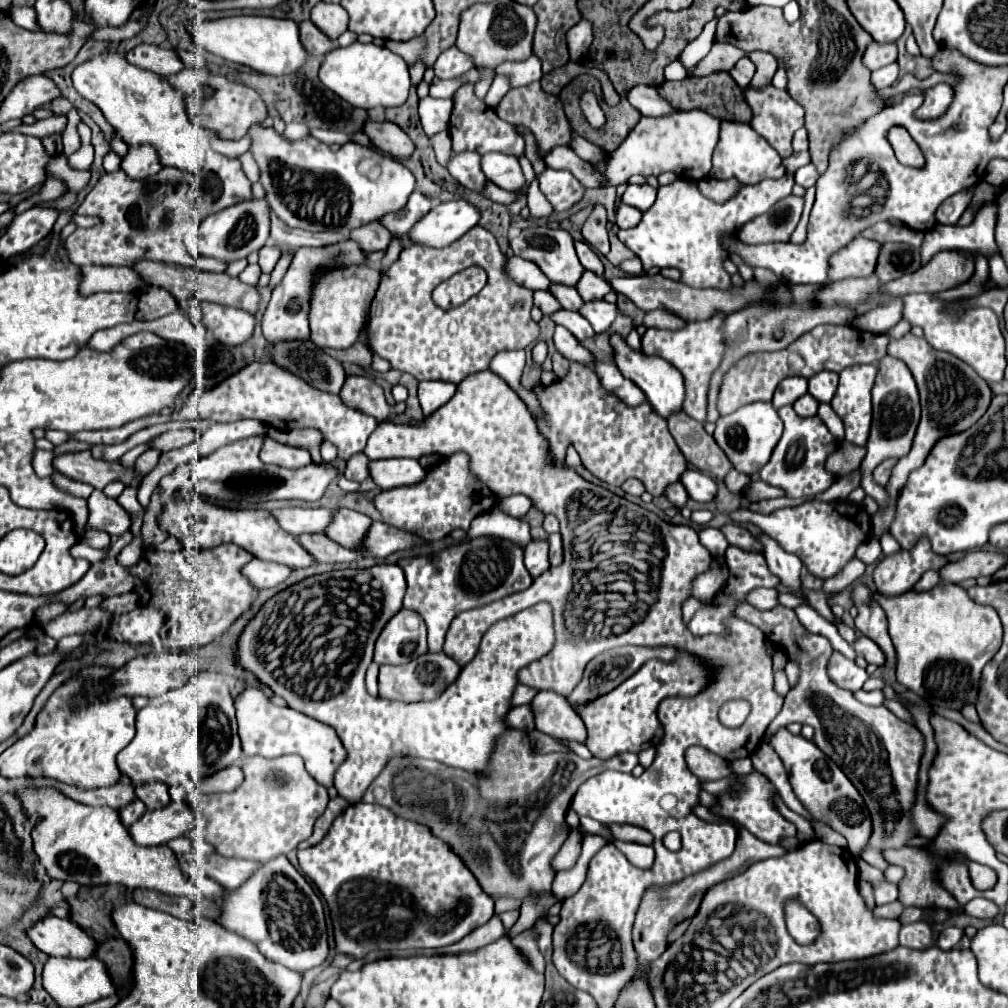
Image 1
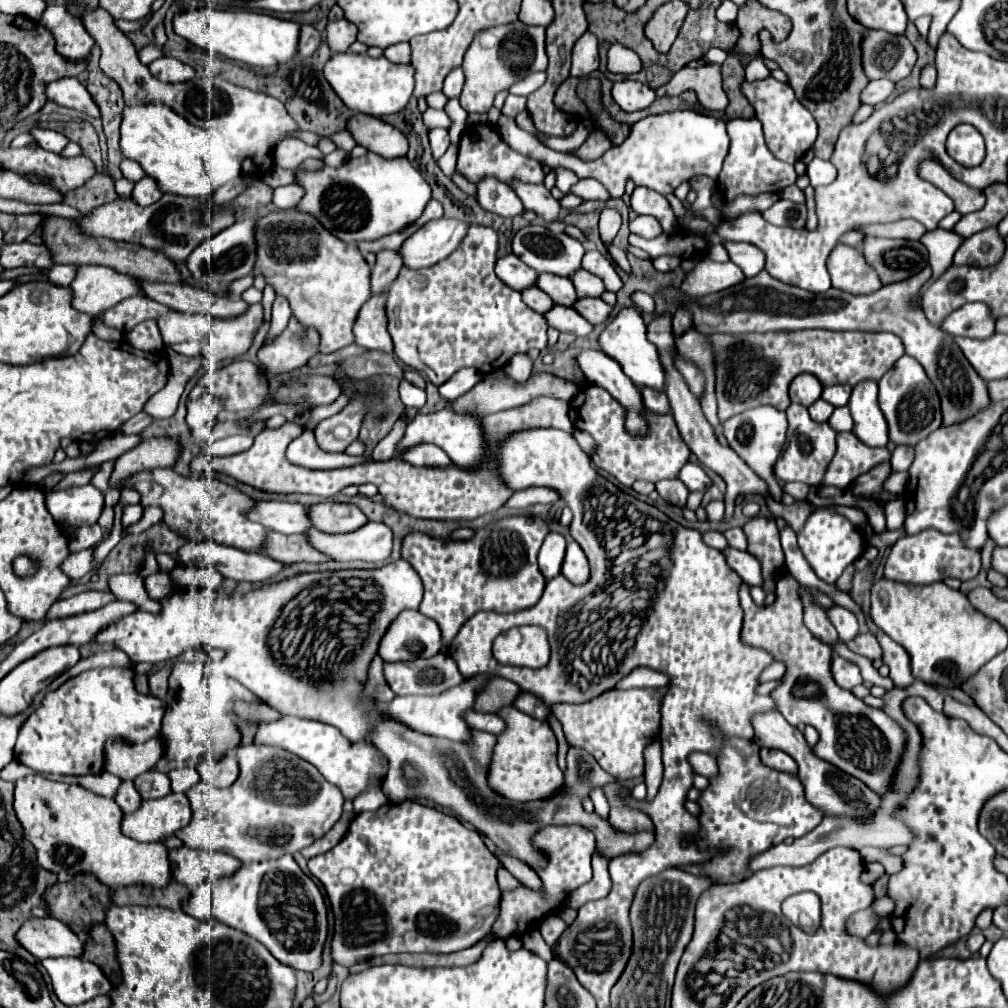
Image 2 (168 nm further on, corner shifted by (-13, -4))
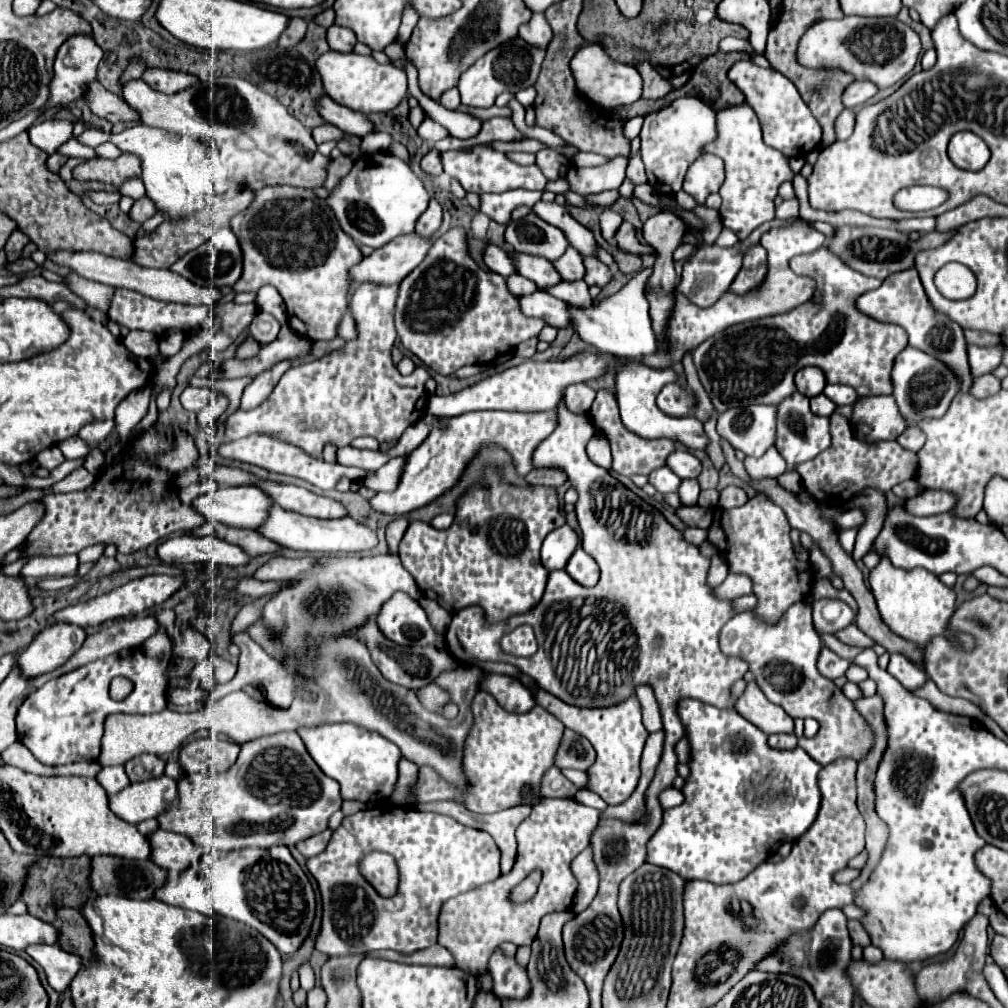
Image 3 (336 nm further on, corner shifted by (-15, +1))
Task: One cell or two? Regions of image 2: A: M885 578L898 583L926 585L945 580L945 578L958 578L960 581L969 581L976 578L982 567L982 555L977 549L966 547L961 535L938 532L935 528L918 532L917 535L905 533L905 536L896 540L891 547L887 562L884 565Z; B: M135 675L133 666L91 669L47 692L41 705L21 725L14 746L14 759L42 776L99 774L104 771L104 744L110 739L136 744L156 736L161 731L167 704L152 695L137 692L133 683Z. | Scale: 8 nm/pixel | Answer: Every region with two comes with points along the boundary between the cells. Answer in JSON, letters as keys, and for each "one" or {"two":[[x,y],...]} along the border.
{"A":"one","B":"one"}

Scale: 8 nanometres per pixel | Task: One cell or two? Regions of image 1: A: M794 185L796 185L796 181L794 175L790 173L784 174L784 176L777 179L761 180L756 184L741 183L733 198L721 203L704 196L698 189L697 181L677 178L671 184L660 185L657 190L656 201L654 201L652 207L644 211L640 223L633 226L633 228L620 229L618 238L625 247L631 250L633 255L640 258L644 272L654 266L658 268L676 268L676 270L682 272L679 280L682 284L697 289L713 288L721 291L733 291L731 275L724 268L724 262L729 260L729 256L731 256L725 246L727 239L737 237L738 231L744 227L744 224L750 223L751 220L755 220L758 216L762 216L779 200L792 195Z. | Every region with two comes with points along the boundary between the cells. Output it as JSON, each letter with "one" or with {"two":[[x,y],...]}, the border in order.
{"A":"one"}

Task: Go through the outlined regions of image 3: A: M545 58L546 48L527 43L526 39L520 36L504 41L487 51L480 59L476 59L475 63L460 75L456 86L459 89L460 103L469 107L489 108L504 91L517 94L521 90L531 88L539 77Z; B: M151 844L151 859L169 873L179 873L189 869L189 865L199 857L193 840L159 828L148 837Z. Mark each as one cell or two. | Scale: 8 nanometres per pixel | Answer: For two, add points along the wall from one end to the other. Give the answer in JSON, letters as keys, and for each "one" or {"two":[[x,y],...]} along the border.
{"A":"one","B":"one"}

